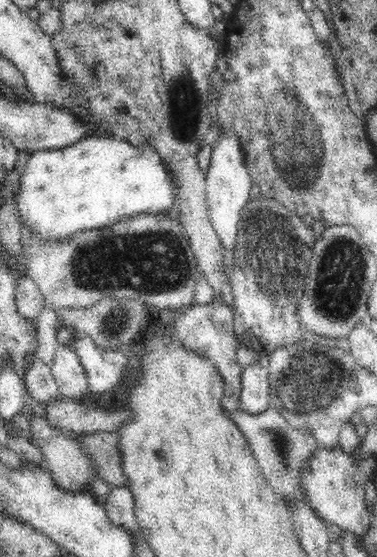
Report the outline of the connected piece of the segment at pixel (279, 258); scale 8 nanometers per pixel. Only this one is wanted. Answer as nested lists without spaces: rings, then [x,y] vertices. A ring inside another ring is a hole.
[[[261,196],[250,199],[245,205],[232,250],[235,268],[229,278],[233,295],[233,331],[239,345],[259,352],[261,356],[269,356],[275,348],[299,340],[313,340],[325,347],[337,346],[336,340],[307,328],[298,315],[298,304],[317,239],[310,225],[303,223],[300,216],[288,211],[278,200]]]

